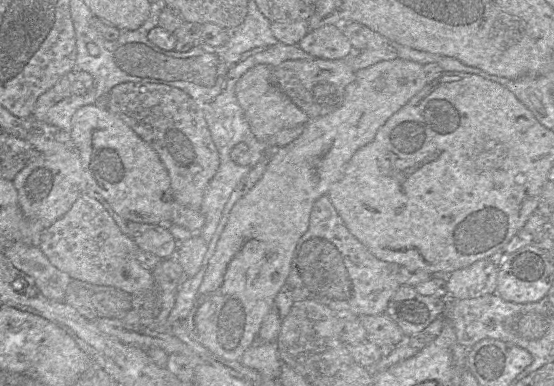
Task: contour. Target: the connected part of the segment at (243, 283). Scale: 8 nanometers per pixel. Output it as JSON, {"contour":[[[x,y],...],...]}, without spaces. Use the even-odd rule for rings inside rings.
{"contour":[[[387,60],[358,70],[346,88],[342,104],[335,111],[309,119],[297,139],[271,153],[259,181],[232,207],[208,263],[194,305],[186,318],[188,332],[195,341],[220,359],[241,359],[244,351],[258,339],[264,318],[274,307],[278,292],[286,284],[294,251],[308,229],[315,201],[326,195],[331,186],[343,177],[353,155],[371,143],[386,121],[426,85],[423,65],[413,61]]]}

